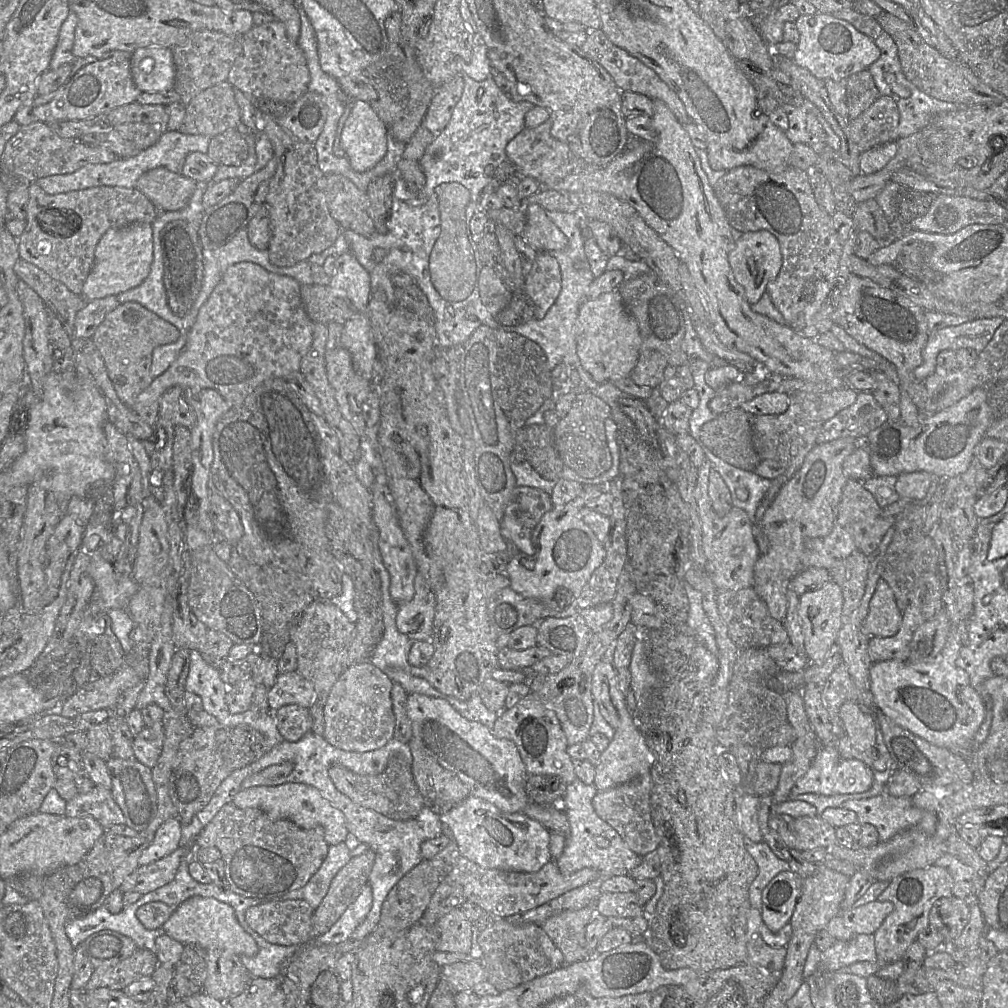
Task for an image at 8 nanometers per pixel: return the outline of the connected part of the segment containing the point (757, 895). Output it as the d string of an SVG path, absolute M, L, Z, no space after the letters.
M744 837L746 851L757 865L757 875L749 887L749 902L752 908L761 909L761 894L769 880L781 871L788 870L787 864L778 858L765 841L755 843Z

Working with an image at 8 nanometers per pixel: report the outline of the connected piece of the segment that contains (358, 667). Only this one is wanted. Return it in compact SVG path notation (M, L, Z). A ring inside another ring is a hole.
M368 660L345 668L324 705L323 738L332 746L345 751L364 752L385 746L394 737L395 729L392 685L393 681Z

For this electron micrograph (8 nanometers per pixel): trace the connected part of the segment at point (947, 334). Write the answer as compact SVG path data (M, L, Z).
M1001 316L972 319L932 332L923 350L923 362L915 368L912 374L918 380L924 381L935 373L937 357L944 350L958 351L963 348L971 348L979 353L982 352L1005 320Z

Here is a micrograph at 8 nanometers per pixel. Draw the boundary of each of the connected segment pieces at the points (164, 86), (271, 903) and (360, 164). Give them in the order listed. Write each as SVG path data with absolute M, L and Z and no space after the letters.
M150 46L138 48L131 54L132 78L142 93L173 89L175 66L171 48Z
M269 899L245 912L248 926L271 944L304 945L312 941L314 909L301 899Z
M349 99L345 103L343 114L338 121L338 133L341 148L353 170L366 172L384 158L387 152L387 131L370 103L358 99Z

